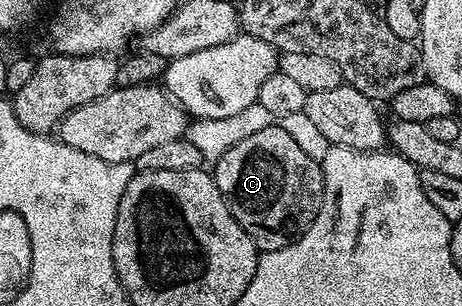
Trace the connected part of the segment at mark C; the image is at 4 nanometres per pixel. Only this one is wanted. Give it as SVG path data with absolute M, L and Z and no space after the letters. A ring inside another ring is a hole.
M274 123L267 130L259 130L251 134L251 138L243 138L227 150L215 161L211 168L213 181L225 196L231 214L247 230L247 234L257 244L261 252L279 250L296 240L301 233L306 232L313 219L319 214L321 204L325 201L325 179L321 173L318 161L307 158L303 150L295 143L295 138L287 134L278 124Z

